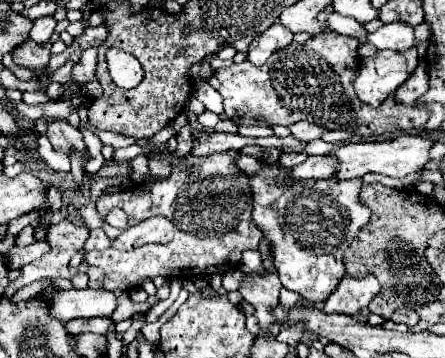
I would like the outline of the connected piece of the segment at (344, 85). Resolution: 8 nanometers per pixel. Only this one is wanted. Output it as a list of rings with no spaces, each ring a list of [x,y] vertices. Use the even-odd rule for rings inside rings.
[[[332,30],[324,36],[312,38],[306,44],[290,44],[280,52],[274,52],[264,66],[254,66],[250,60],[232,64],[230,68],[216,70],[210,84],[224,98],[224,112],[234,124],[262,124],[290,126],[306,120],[320,124],[328,130],[350,130],[358,136],[382,136],[392,132],[396,124],[426,124],[426,108],[404,108],[394,98],[386,100],[380,108],[370,108],[360,102],[354,88],[352,76],[358,64],[358,40],[336,34]]]

